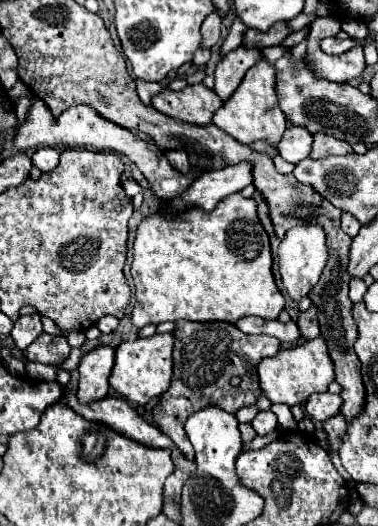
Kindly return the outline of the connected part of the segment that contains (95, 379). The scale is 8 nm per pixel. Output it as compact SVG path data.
M99 346L97 350L85 354L79 364L79 388L77 388L77 400L83 404L97 402L101 398L109 396L109 374L113 368L113 348L111 346Z

